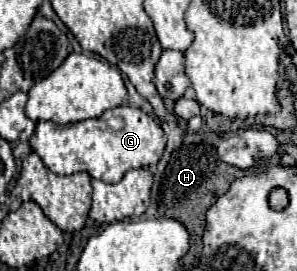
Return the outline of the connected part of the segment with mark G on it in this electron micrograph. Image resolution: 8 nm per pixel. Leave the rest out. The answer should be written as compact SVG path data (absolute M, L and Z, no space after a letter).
M120 105L116 109L104 111L100 117L78 123L56 125L52 121L40 121L36 123L28 143L32 151L42 159L42 163L56 175L86 171L94 179L118 183L126 171L158 163L166 145L166 135L160 123L150 115L142 113L140 109Z

